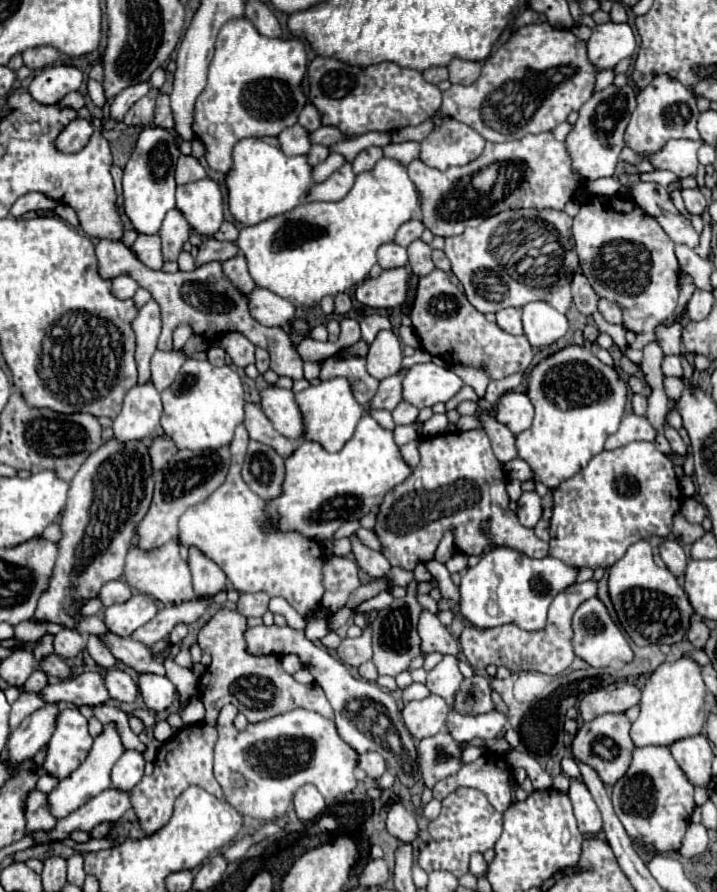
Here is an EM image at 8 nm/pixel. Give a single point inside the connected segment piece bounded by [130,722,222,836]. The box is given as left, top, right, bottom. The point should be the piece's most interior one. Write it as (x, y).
(185, 759)

